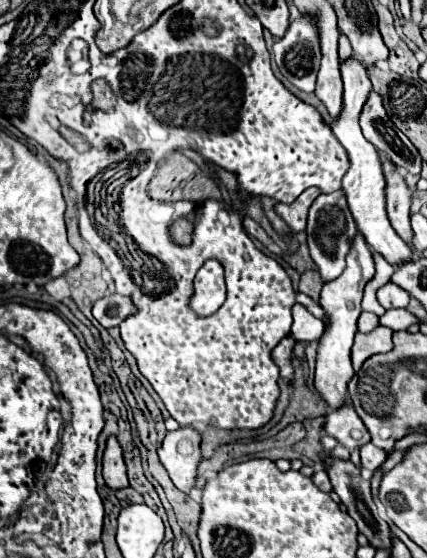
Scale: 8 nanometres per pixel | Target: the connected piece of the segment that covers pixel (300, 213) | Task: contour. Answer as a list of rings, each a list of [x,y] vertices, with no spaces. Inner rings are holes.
[[[309,187],[305,189],[293,203],[289,205],[275,205],[275,213],[289,225],[289,229],[293,233],[303,233],[305,231],[305,221],[307,221],[307,209],[311,207],[313,199],[319,195],[321,191],[317,187]]]

